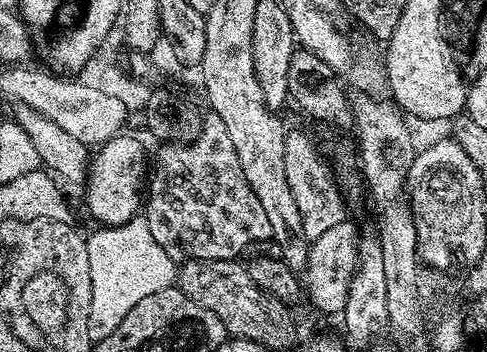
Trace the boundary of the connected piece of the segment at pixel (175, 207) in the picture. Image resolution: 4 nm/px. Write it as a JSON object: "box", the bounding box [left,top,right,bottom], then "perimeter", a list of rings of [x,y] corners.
{"box":[143,111,271,264],"perimeter":[[[208,111],[203,117],[201,130],[192,142],[166,141],[151,160],[148,173],[147,193],[143,206],[143,217],[159,246],[176,264],[184,261],[232,260],[246,246],[254,242],[267,242],[271,237],[271,225],[266,218],[257,195],[249,188],[245,172],[241,172],[241,160],[237,160],[233,140],[226,125],[216,113]]]}

